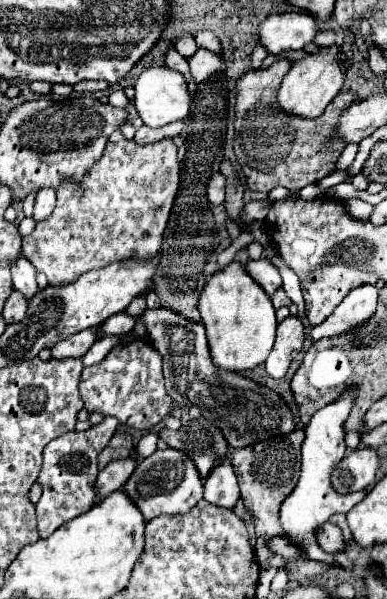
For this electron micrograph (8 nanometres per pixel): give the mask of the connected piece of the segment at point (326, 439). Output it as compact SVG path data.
M349 386L339 394L339 398L321 410L317 410L311 418L311 422L305 426L305 440L301 448L301 476L293 492L283 500L281 510L279 510L279 520L283 526L285 536L297 544L311 560L327 562L333 564L333 556L323 552L321 546L317 544L315 532L321 524L325 524L333 514L337 512L349 512L357 502L363 500L365 489L355 494L339 494L333 484L331 484L331 474L335 466L343 460L345 454L345 430L343 424L349 418L353 406L355 406L355 396L357 396L357 386Z

